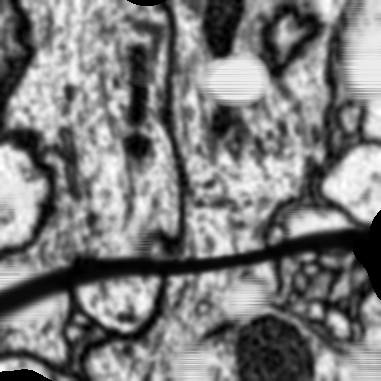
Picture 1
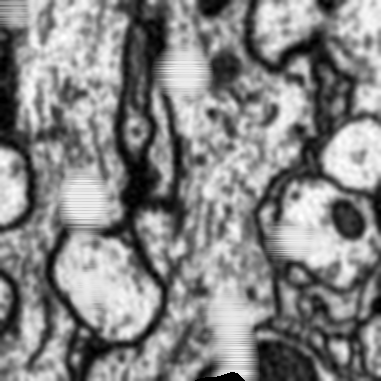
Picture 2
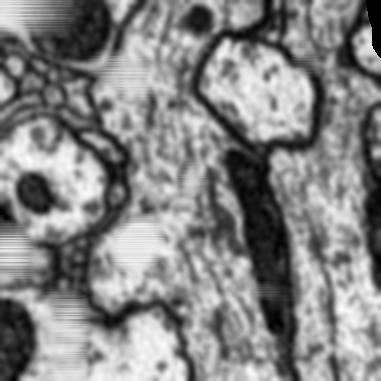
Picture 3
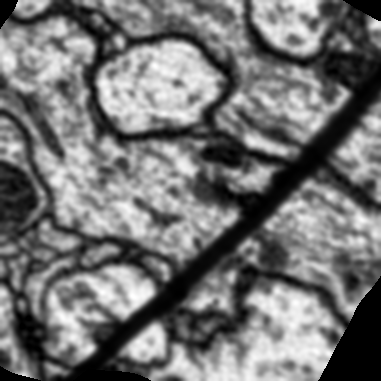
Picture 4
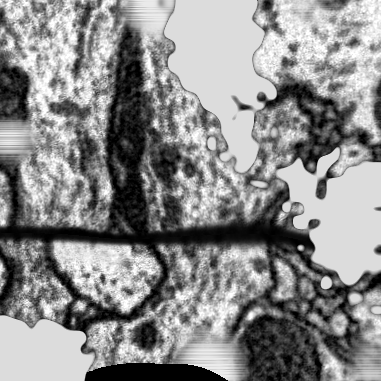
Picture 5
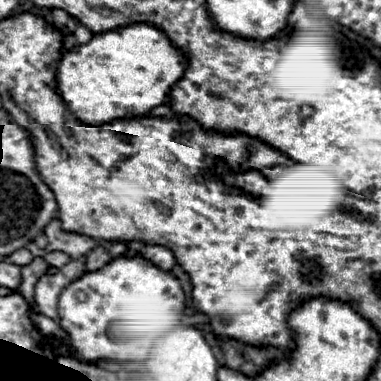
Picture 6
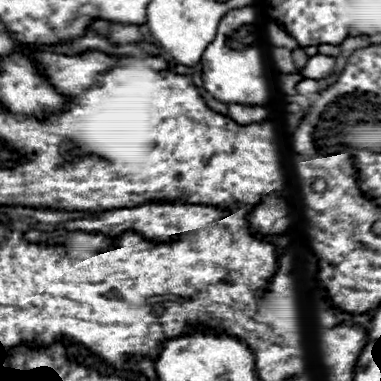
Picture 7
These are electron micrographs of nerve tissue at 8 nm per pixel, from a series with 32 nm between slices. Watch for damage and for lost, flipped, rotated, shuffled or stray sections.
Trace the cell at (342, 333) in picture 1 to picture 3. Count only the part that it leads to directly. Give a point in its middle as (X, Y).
(15, 65)

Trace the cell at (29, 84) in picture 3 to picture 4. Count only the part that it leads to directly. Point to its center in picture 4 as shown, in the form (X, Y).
(18, 265)

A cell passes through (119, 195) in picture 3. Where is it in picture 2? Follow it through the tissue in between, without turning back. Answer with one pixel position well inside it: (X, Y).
(267, 215)

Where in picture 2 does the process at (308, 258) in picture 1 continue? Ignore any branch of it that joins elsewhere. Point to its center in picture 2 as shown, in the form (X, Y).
(296, 275)

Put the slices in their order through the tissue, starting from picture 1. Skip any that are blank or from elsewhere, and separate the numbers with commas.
1, 7, 2, 6, 4, 5, 3

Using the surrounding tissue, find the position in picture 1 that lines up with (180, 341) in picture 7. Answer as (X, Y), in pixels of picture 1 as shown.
(28, 169)

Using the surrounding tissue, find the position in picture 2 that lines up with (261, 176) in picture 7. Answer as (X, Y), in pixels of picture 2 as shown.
(208, 240)

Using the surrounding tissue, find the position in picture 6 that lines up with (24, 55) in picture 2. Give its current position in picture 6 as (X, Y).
(359, 80)

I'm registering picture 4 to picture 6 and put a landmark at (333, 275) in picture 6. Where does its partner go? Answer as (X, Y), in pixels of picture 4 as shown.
(297, 263)

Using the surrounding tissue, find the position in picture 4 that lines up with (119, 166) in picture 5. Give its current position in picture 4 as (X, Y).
(273, 164)

